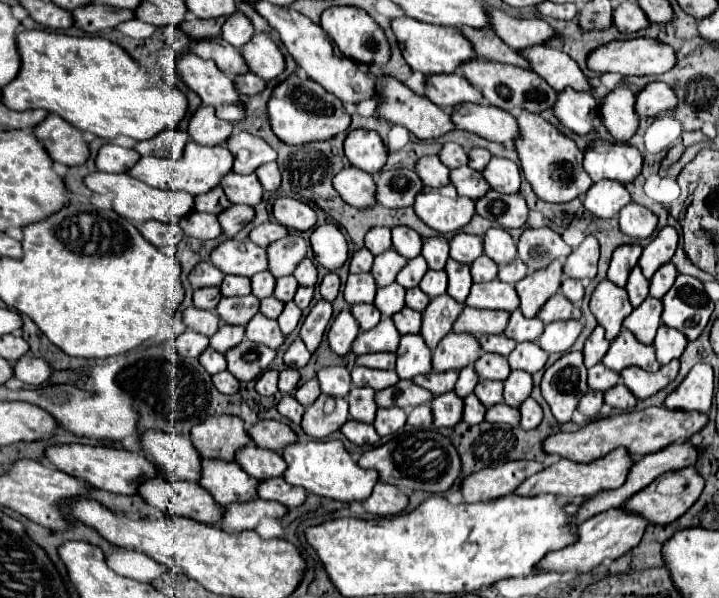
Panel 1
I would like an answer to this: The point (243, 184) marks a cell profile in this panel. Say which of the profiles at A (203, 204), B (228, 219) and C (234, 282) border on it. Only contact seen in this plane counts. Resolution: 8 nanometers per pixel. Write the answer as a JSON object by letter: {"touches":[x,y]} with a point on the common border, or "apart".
{"A":{"touches":[225,194]},"B":{"touches":[244,204]},"C":"apart"}

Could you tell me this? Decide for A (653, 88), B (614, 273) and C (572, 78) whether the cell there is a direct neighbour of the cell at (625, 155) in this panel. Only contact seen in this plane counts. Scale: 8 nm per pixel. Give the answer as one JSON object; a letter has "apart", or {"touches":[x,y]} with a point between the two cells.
{"A":"apart","B":"apart","C":"apart"}

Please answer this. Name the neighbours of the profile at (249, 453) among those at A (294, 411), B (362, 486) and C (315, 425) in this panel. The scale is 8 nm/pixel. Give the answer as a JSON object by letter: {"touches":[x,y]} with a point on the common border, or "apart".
{"A":"apart","B":{"touches":[284,462]},"C":"apart"}

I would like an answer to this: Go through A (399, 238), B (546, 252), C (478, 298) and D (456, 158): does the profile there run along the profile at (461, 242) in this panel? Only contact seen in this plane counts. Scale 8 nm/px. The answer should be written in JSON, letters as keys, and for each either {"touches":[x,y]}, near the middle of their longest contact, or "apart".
{"A":"apart","B":"apart","C":"apart","D":"apart"}

